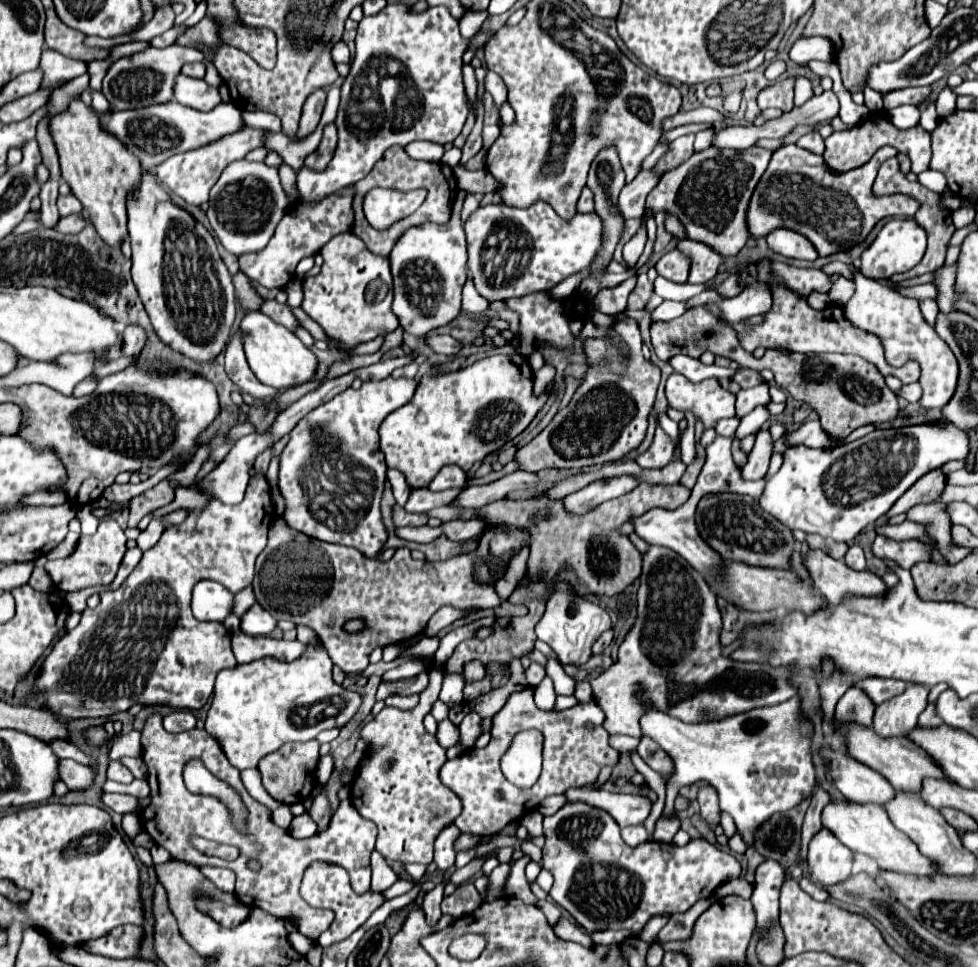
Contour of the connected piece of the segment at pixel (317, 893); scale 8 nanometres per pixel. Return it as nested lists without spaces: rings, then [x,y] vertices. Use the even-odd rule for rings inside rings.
[[[315,866],[315,868],[309,868],[307,874],[305,874],[305,878],[303,878],[303,884],[301,884],[301,896],[311,906],[315,906],[315,908],[331,908],[335,912],[333,924],[329,926],[327,932],[321,934],[321,938],[317,942],[323,948],[349,938],[385,902],[383,898],[377,898],[377,894],[373,890],[367,890],[365,894],[355,894],[353,888],[349,886],[349,874],[343,868],[333,868],[333,866]]]

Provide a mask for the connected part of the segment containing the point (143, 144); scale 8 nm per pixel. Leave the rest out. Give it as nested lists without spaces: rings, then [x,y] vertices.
[[[173,100],[169,102],[169,106],[149,106],[145,110],[111,112],[109,122],[103,128],[115,134],[139,158],[143,168],[155,168],[173,154],[189,152],[239,132],[243,128],[243,120],[241,110],[237,112],[237,106],[233,102],[221,102],[211,112],[197,112]]]

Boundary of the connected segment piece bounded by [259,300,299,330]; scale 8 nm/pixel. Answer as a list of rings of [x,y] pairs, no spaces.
[[[265,300],[265,302],[259,306],[259,310],[261,310],[263,314],[267,314],[269,318],[273,318],[277,324],[281,324],[281,326],[285,326],[285,328],[289,328],[289,330],[295,330],[295,328],[299,326],[299,322],[295,320],[295,316],[291,314],[291,308],[289,308],[287,304],[279,304],[279,302],[275,302],[275,300]]]

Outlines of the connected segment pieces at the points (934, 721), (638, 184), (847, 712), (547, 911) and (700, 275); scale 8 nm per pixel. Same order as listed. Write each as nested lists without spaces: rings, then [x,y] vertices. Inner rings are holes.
[[[931,702],[919,716],[919,726],[941,726],[943,720],[935,712],[935,702]]]
[[[655,168],[641,170],[637,174],[637,178],[621,190],[619,206],[621,206],[621,212],[625,214],[625,220],[643,218],[643,214],[645,214],[645,198],[657,186],[659,178],[661,178],[661,174],[657,174]]]
[[[853,688],[847,690],[847,694],[837,702],[835,718],[837,722],[849,720],[869,726],[873,722],[873,712],[875,712],[875,704],[871,702],[871,698],[861,688]]]
[[[539,900],[539,902],[537,902],[537,908],[543,910],[549,926],[555,926],[555,924],[561,920],[561,910],[559,910],[557,904],[553,904],[553,902],[549,902],[549,900]]]
[[[689,238],[679,242],[679,250],[685,252],[691,258],[691,274],[689,274],[689,284],[703,284],[709,278],[713,278],[721,264],[725,262],[717,252],[709,250],[705,244],[695,244]]]

